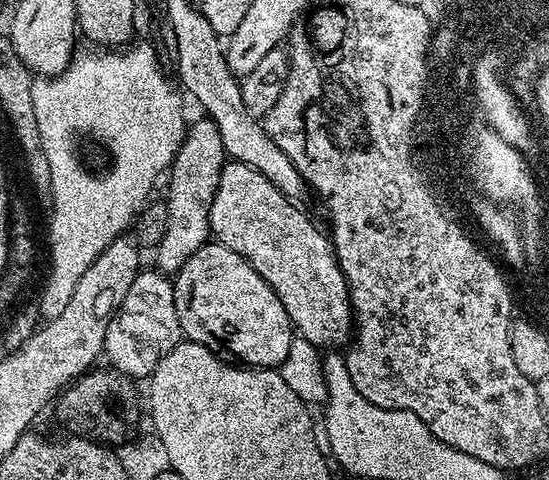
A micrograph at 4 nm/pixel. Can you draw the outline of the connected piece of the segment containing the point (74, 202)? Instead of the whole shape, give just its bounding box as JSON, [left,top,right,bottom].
[31,43,187,322]

